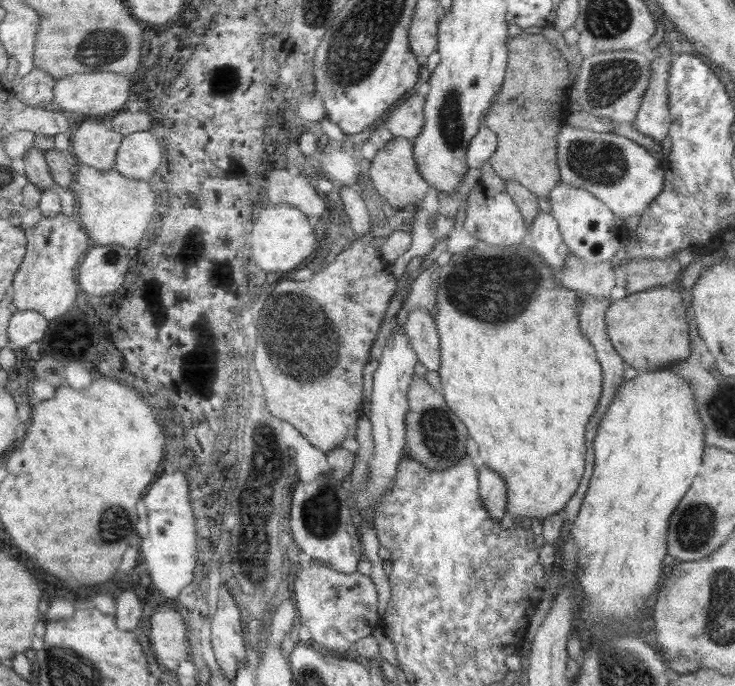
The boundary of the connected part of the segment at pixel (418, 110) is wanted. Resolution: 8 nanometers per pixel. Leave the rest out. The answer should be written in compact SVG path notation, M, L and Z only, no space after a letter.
M415 94L402 102L388 116L384 126L395 136L404 137L413 143L424 124L424 98Z

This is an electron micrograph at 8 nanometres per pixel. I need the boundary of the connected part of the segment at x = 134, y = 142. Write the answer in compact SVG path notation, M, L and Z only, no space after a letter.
M152 132L123 136L115 156L115 169L126 178L148 180L158 168L158 142Z

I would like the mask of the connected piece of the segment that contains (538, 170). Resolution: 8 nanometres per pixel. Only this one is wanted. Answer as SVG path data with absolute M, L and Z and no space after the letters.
M523 31L514 38L510 37L507 40L507 60L507 69L497 100L485 118L485 125L497 136L496 150L488 161L500 178L522 184L537 198L547 197L561 182L557 163L557 138L560 127L570 113L568 107L574 78L570 75L570 69L560 49L550 44L541 33L527 34Z

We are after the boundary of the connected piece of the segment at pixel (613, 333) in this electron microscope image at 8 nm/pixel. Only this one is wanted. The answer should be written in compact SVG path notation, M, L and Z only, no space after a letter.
M652 287L640 292L635 292L622 299L617 299L611 301L611 305L606 309L605 323L607 326L607 333L610 342L613 344L615 351L623 358L626 365L630 365L632 368L635 368L638 372L652 371L653 369L660 369L664 366L675 364L676 362L683 361L687 359L690 355L690 336L688 335L688 308L684 306L684 301L679 292L670 290L667 287Z

